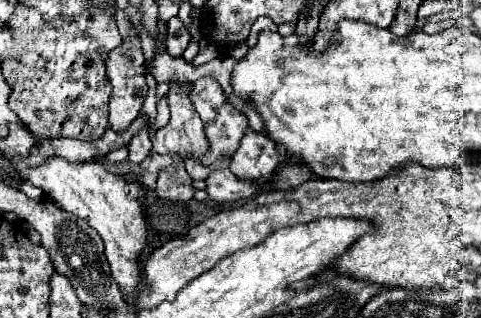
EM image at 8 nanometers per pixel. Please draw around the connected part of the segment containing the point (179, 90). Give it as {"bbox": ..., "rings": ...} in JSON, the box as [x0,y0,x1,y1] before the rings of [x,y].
{"bbox":[151,81,207,159],"rings":[[[169,81],[169,93],[167,93],[167,103],[169,103],[169,111],[171,111],[171,121],[159,129],[151,141],[153,141],[153,147],[151,147],[151,153],[165,153],[165,155],[193,155],[197,159],[201,159],[207,151],[207,139],[205,139],[205,129],[203,129],[203,123],[201,123],[201,117],[199,113],[195,111],[191,99],[189,99],[189,93],[193,89],[193,83],[177,83],[177,81]]]}

